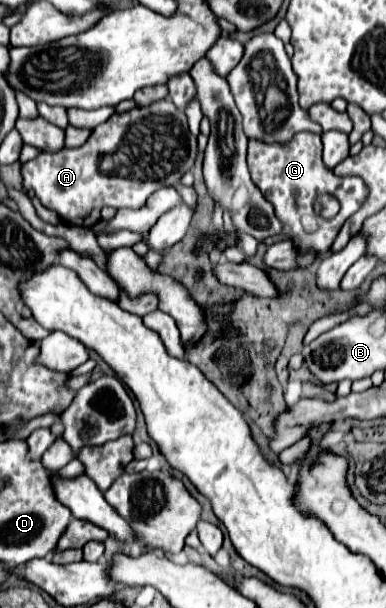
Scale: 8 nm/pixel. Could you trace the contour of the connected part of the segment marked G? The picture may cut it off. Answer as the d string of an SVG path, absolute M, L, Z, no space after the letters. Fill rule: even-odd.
M307 131L307 133L295 135L295 139L287 145L279 145L279 143L267 145L251 139L249 153L247 153L251 179L261 189L265 199L273 205L275 215L283 227L281 235L287 237L299 253L303 255L313 253L317 261L321 261L331 251L331 245L335 241L335 235L339 233L339 227L343 227L343 223L363 205L363 199L367 199L367 187L363 179L333 175L333 171L329 171L323 165L321 151L323 151L321 135ZM323 193L333 195L341 203L339 213L331 219L323 219L313 209L317 195L323 195Z

